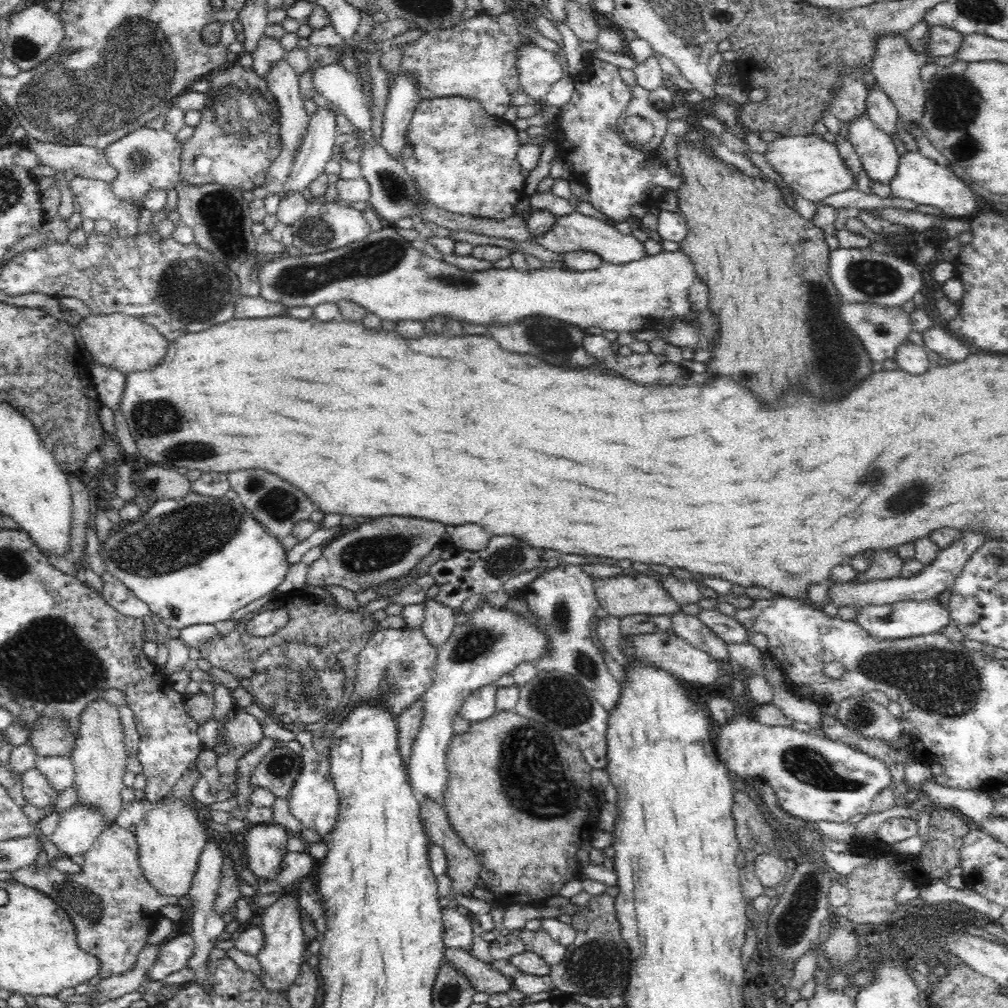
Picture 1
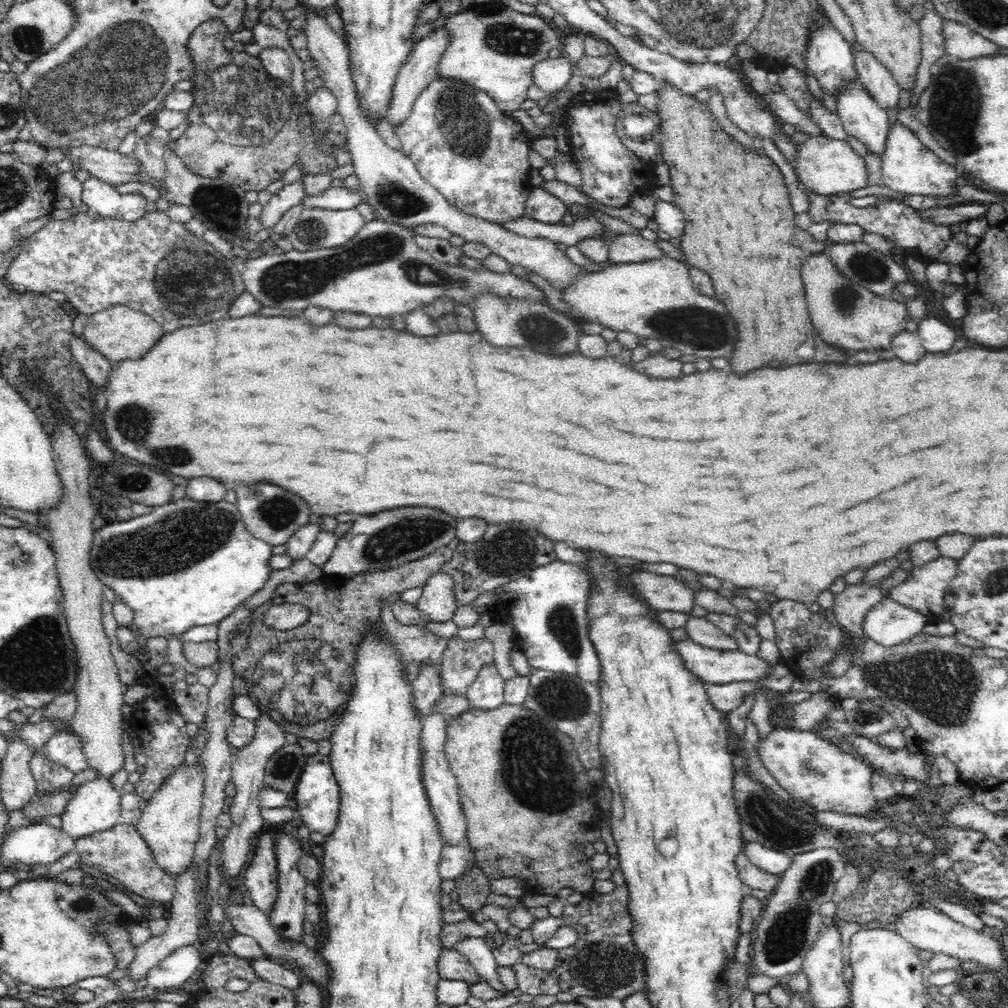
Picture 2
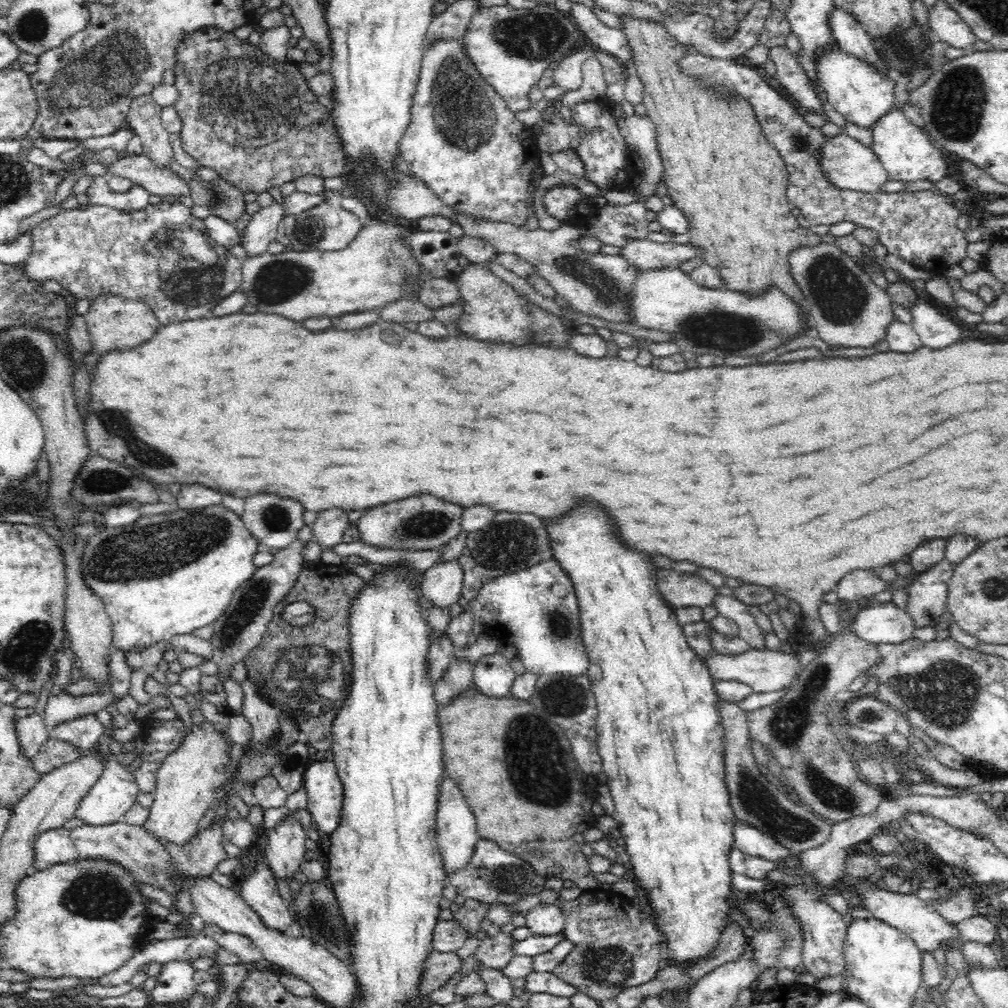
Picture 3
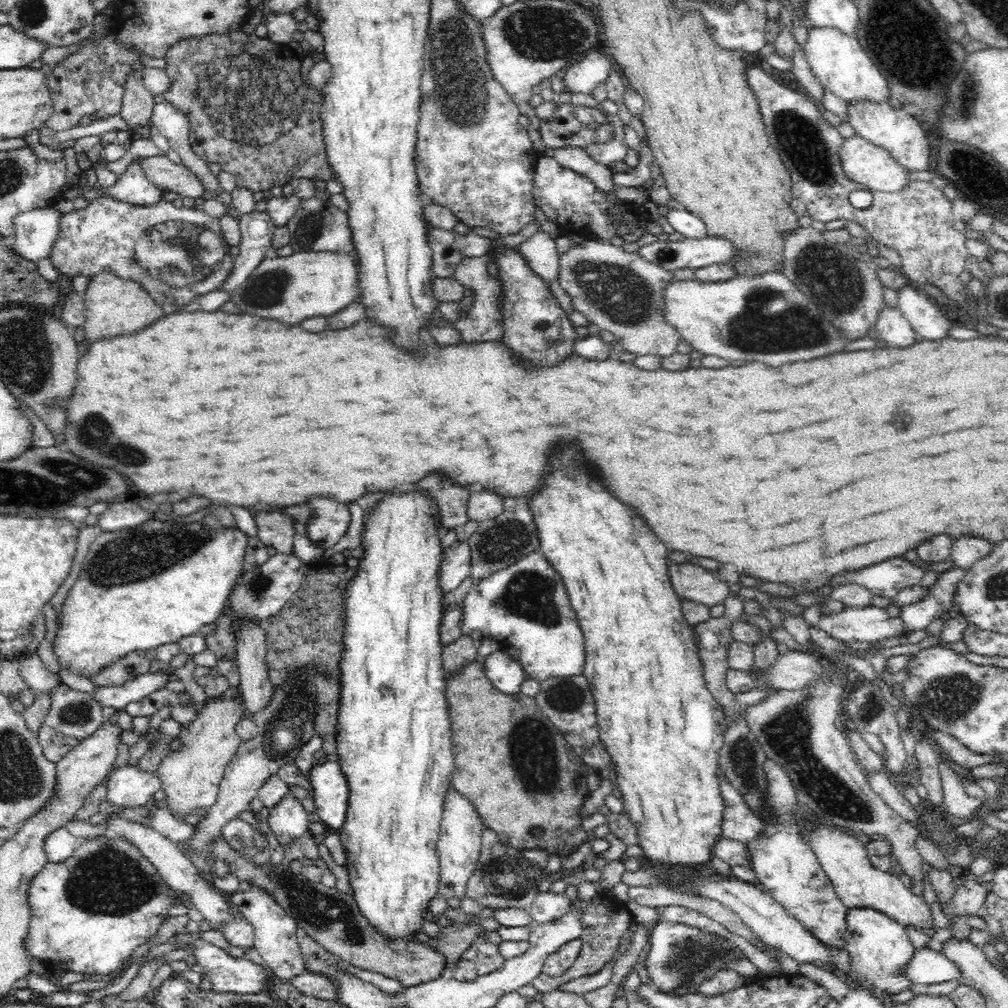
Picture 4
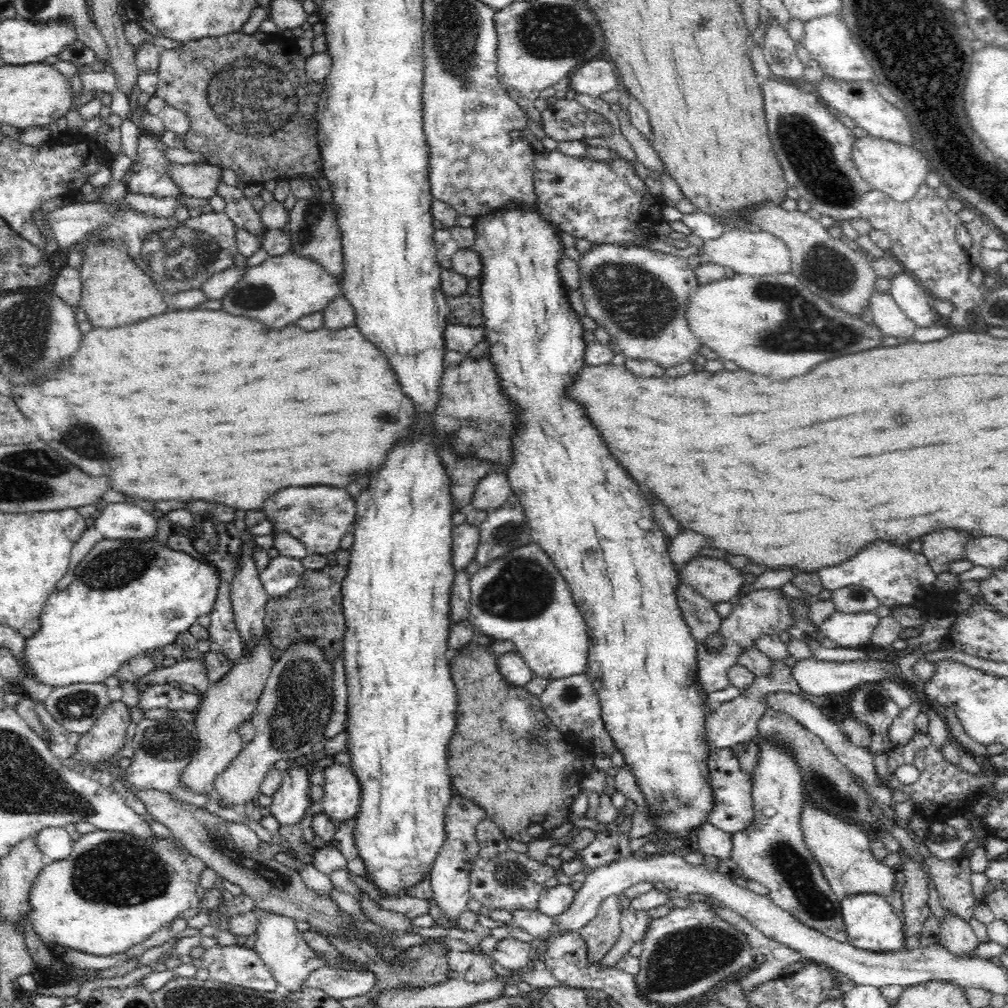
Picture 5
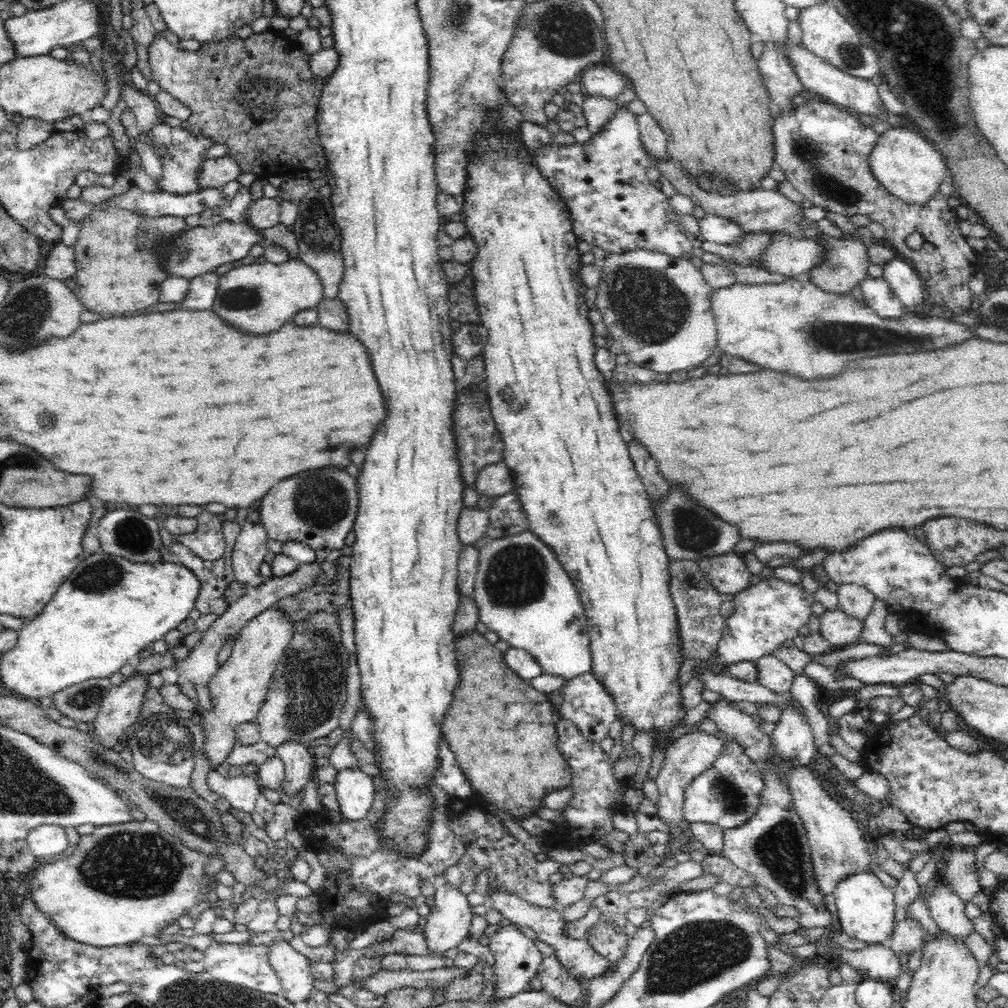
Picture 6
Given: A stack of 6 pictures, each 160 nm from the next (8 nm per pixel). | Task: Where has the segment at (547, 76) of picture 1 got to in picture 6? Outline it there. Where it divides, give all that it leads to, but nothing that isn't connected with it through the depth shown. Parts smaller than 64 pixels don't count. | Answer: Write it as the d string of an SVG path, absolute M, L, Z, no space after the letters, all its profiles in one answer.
M600 64L586 68L579 77L579 82L584 86L586 94L612 99L618 98L618 95L629 87L622 73Z

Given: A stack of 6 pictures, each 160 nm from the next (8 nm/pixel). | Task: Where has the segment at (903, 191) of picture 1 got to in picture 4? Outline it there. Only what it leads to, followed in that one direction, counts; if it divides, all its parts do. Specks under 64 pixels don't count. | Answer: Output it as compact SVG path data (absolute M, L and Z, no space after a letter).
M856 101L847 104L847 113L847 122L855 129L856 135L888 150L902 167L910 172L930 170L934 150L930 150L926 132L920 126L922 121L901 109L898 104L890 101L880 104L874 101Z

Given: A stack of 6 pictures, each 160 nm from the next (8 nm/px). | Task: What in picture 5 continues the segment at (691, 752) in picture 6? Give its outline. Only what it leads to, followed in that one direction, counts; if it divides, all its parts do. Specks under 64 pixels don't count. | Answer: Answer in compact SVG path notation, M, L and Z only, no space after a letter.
M773 660L773 666L775 667L775 674L768 677L755 677L753 683L742 690L743 694L731 700L728 704L723 702L720 704L714 704L715 711L708 713L705 720L705 735L706 742L709 744L707 750L710 754L714 753L720 748L726 748L734 746L740 742L755 740L757 734L758 720L762 716L762 713L767 709L767 702L765 698L776 691L790 691L794 694L802 694L798 683L792 678L792 668L786 666L784 663L778 663L777 660Z

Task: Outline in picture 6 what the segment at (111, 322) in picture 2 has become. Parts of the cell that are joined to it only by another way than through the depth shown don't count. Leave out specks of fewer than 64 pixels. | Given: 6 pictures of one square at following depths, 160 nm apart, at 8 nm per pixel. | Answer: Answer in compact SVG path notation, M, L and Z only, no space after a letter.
M110 199L99 202L83 222L73 246L77 264L74 279L80 287L76 295L84 308L101 314L103 318L110 318L138 314L138 310L144 311L145 308L159 302L160 285L171 275L167 274L158 262L158 256L162 256L158 248L166 242L172 244L172 240L188 228L182 217L144 217L140 216L138 211L116 207Z

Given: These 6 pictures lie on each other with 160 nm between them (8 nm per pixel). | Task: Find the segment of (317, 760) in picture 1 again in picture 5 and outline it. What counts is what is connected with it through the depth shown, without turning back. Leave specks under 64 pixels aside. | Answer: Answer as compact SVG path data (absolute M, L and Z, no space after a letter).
M334 762L322 771L324 795L321 803L312 802L308 810L313 814L323 812L337 824L354 820L360 810L362 787L352 767Z

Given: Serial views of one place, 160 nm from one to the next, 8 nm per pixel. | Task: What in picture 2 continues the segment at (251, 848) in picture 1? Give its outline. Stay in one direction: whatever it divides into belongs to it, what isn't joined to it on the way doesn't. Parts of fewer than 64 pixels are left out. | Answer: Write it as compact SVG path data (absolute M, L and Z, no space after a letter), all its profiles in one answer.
M276 833L258 836L256 851L248 870L244 872L244 885L250 898L262 913L270 915L274 909L279 891L278 868L273 838Z

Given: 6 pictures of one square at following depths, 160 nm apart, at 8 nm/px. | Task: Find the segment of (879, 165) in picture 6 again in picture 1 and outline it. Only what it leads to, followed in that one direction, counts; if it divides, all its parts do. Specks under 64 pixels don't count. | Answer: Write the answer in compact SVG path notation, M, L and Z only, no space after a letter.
M817 134L782 136L769 143L764 156L774 171L802 198L816 203L857 187L852 171L840 157L837 145Z

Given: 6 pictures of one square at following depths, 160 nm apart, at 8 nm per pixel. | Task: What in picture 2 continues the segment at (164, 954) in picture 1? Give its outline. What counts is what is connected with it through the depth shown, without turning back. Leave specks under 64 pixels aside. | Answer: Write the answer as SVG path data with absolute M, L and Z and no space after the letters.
M199 944L178 948L148 971L147 986L160 992L178 990L197 975L205 960Z

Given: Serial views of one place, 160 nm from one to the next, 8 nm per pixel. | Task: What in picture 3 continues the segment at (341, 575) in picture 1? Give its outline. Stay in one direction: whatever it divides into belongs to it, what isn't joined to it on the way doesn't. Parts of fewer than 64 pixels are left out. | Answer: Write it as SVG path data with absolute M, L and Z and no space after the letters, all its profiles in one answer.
M422 494L422 496L410 496L404 500L390 501L364 511L357 521L357 529L360 533L360 542L374 547L390 548L396 550L432 550L448 544L459 536L461 528L460 505L446 502L442 498Z

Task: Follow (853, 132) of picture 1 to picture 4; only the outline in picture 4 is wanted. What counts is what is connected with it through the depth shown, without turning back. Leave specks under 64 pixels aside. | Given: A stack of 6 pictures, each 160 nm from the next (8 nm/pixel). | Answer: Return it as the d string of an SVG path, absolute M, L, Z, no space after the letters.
M812 27L807 33L805 55L811 72L826 87L844 99L846 104L856 101L874 101L876 104L893 102L887 80L866 55L855 36L848 36L840 29Z

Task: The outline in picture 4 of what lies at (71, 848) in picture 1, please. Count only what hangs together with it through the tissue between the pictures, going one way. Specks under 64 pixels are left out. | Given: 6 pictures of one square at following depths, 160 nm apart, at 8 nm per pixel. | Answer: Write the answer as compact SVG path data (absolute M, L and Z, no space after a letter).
M125 765L109 774L107 793L101 809L110 810L112 806L143 808L152 800L152 794L161 788L162 781L157 771L148 773L140 771L136 765Z

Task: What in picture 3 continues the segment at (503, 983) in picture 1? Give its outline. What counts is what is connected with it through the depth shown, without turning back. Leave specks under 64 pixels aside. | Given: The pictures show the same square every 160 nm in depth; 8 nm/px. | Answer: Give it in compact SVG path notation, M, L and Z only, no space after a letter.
M430 952L424 960L423 971L417 986L419 994L428 995L434 990L442 988L450 977L461 969L464 960L456 952Z

